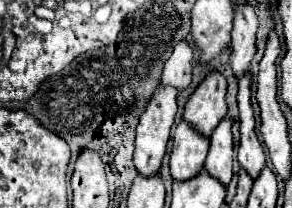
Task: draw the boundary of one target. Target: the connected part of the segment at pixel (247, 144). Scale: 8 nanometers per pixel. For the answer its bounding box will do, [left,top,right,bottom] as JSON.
[239,74,265,180]

